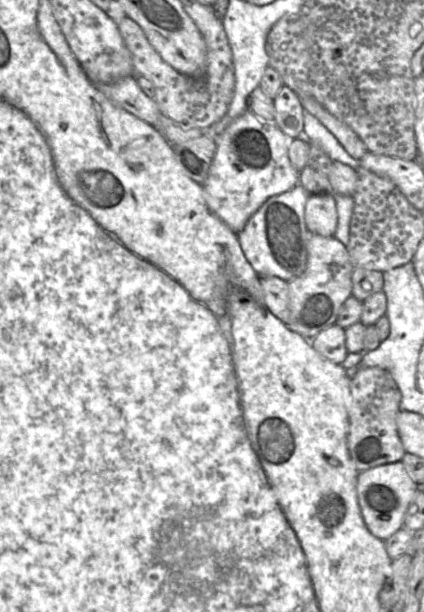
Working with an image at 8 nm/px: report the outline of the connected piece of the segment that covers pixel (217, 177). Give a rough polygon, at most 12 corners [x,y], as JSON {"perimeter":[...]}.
{"perimeter":[[250,109],[217,136],[202,188],[234,233],[299,184],[289,138]]}

